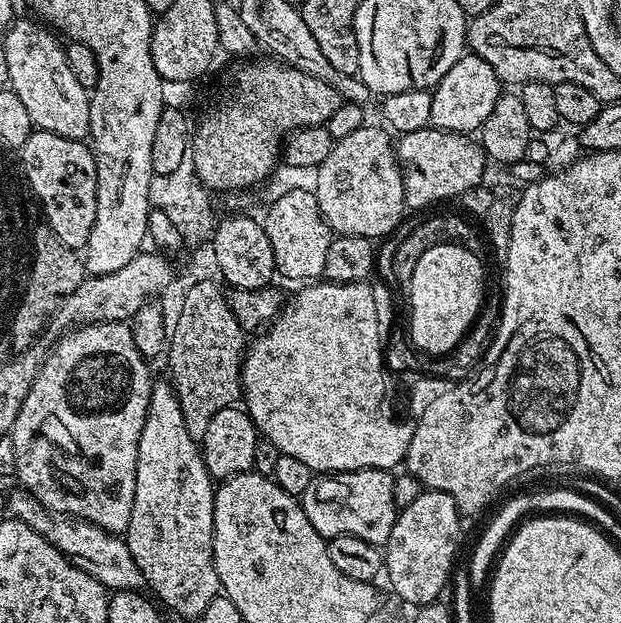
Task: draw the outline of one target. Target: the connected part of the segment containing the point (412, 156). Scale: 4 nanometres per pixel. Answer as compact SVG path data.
M426 128L396 139L397 160L401 164L406 207L429 206L444 198L460 199L469 189L482 185L487 159L480 141L468 134Z

